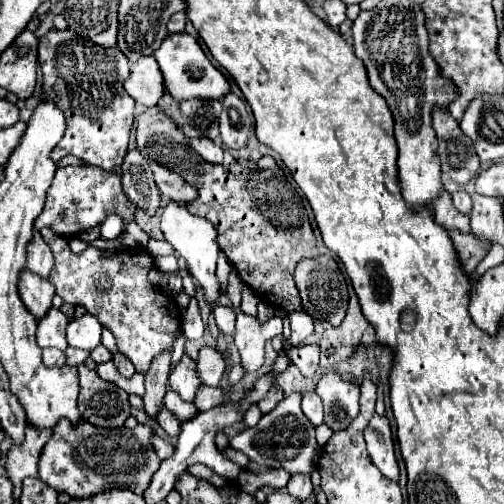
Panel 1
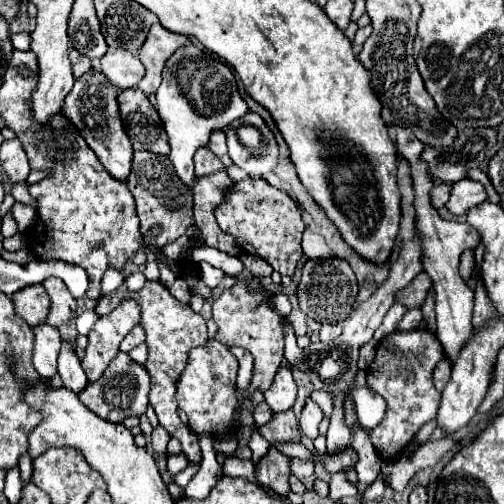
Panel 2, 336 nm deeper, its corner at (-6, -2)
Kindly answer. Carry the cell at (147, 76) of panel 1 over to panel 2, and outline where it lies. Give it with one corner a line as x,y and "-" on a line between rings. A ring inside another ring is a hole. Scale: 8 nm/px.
128,50
106,52
98,62
98,70
120,90
134,88
144,76
144,66

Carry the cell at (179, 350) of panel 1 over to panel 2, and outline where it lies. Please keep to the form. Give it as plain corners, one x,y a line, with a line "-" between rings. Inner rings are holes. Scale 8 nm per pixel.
198,438
200,448
202,448
202,464
196,476
188,482
184,488
184,494
192,500
204,500
210,490
216,486
216,482
224,476
222,466
216,462
216,450
214,450
214,440
212,438

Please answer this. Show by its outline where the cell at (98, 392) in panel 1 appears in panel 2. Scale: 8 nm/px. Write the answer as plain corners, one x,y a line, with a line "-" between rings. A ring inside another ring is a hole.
120,352
110,366
104,370
102,378
94,384
88,384
80,392
80,400
102,420
122,422
128,416
142,416
148,408
148,392
150,392
150,376
144,366
136,364
126,352

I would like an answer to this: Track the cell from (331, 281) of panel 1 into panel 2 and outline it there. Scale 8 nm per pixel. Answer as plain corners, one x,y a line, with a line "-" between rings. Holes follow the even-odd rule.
320,258
320,260
306,260
302,268
302,280
298,284
298,306
308,316
320,324
336,324
342,322
354,310
354,300
358,294
356,276
348,262
340,258

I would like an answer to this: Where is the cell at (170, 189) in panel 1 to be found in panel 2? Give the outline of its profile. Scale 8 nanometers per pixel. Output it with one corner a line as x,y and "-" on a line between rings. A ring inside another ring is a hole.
222,170
216,174
208,174
194,182
194,222
196,228
204,234
204,242
228,254
240,254
236,240
230,234
224,234
214,218
214,210
226,200
230,190
234,188
234,180

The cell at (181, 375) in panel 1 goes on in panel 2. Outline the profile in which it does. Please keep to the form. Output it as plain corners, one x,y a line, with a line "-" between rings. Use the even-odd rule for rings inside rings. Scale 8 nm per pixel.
210,340
204,346
198,346
188,356
188,366
184,368
176,400
178,406
188,416
188,426
194,434
212,434
212,436
228,436
234,430
234,412
238,408
238,394
236,394
236,374
238,374
238,360
232,352
216,342

